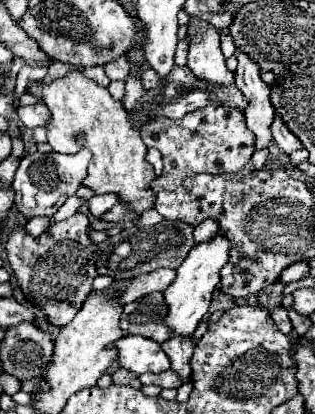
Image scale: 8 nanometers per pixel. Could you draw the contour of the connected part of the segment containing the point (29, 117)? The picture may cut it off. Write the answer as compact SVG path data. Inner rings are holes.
M36 103L36 105L30 105L30 107L16 107L20 119L24 121L26 127L34 129L34 127L46 127L48 121L50 121L50 111L44 103Z

